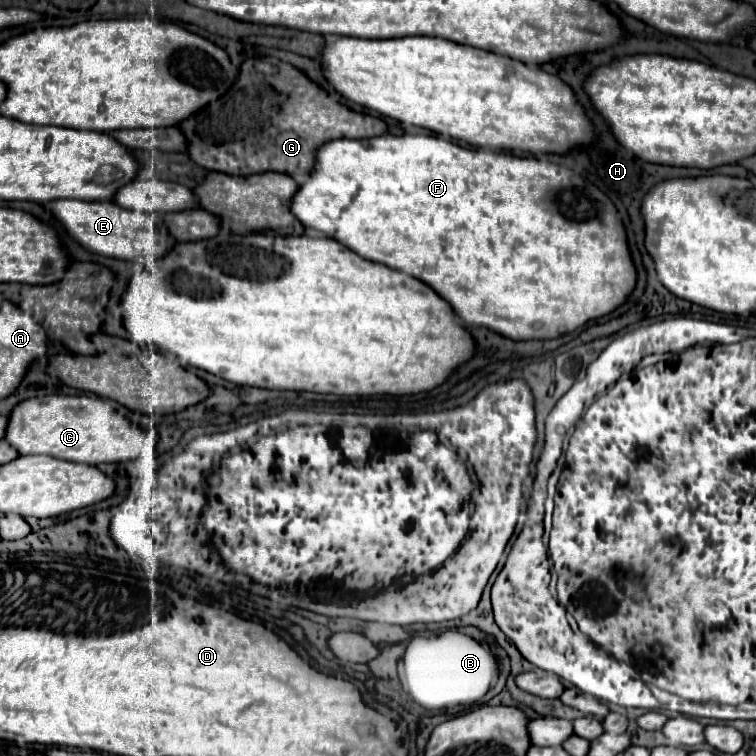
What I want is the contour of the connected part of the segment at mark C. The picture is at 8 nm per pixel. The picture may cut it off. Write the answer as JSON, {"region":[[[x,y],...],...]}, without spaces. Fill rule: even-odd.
{"region":[[[84,393],[78,396],[41,396],[41,398],[29,398],[11,412],[9,426],[5,440],[19,450],[19,454],[47,454],[53,458],[69,460],[69,462],[85,462],[85,464],[115,464],[115,462],[129,462],[137,460],[145,446],[151,442],[151,452],[155,452],[157,446],[157,432],[145,432],[141,426],[133,424],[127,416],[119,414],[115,410],[114,402],[100,398],[94,394]]]}

